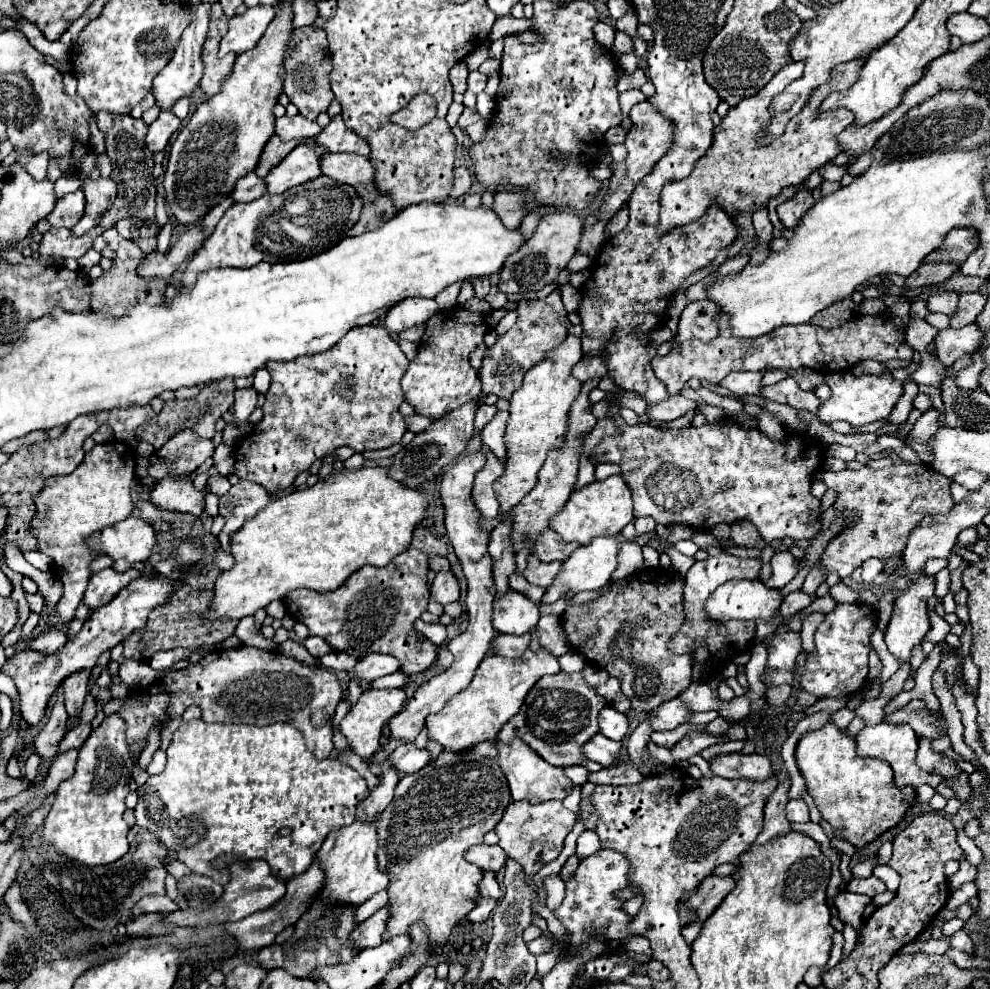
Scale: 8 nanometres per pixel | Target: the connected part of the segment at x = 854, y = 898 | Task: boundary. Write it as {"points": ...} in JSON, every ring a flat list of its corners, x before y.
{"points":[[844,892,835,898,835,905,839,912,839,918,843,923,850,924,856,931,863,925,862,915,871,898,866,895]]}

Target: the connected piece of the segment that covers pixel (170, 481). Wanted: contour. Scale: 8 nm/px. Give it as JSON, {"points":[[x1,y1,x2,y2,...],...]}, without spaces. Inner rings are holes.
{"points":[[191,476,163,478,155,484,151,502,161,510,201,516,201,512,205,510,205,494,207,490,197,490,193,486]]}

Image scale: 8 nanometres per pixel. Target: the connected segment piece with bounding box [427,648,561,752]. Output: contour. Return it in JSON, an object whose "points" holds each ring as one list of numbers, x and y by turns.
{"points":[[543,648,537,654,527,650,517,660,507,660,503,656,491,656,491,654,485,656,479,668,475,670,471,684,459,694,455,694,439,714,427,716,429,740,435,740,437,744,441,744,445,750,451,752,467,752,483,740,495,740,499,728,519,712,531,686,541,676,557,672,561,672,559,662,547,648]]}

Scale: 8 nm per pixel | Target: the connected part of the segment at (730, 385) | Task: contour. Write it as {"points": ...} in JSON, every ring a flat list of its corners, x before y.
{"points":[[731,372,729,376,725,376,725,380,719,386,727,388,729,392,733,392,737,396,745,396,745,394,759,396,761,372]]}

